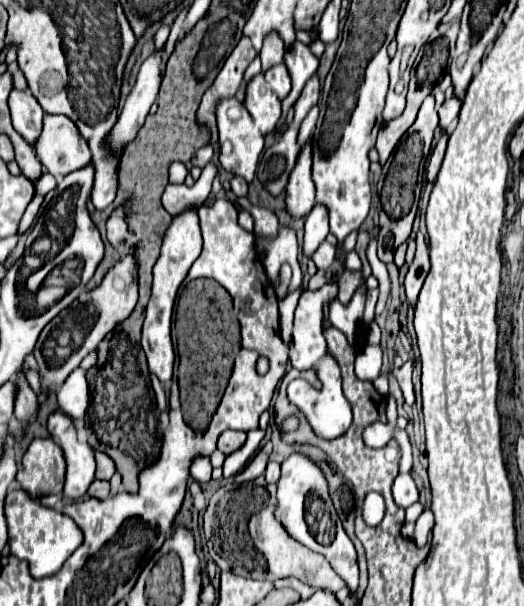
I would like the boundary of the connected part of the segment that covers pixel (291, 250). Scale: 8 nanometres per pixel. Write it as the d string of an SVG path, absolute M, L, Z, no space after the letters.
M281 227L279 229L279 235L277 239L273 241L257 241L257 247L259 251L265 251L265 259L263 259L263 265L265 265L265 271L267 271L267 277L271 281L277 279L279 275L279 267L283 263L289 263L291 269L293 269L293 279L291 279L291 289L293 291L295 287L301 285L301 267L299 267L299 261L297 261L297 255L299 255L299 245L297 245L297 239L295 239L295 231L289 229L289 227Z

